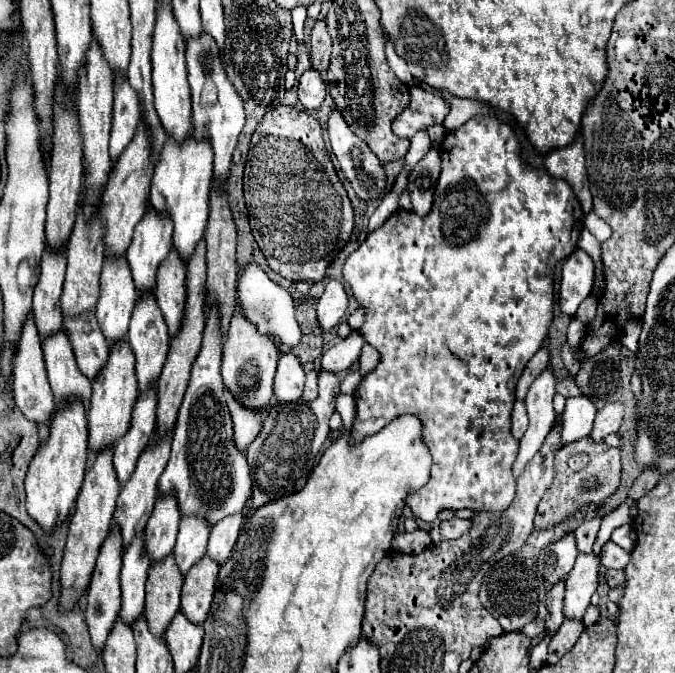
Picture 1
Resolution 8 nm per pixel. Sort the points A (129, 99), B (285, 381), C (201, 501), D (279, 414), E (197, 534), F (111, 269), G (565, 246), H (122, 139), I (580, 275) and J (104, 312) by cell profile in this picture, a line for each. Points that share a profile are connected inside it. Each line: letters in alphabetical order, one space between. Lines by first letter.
A H
B
C
D
E
F J
G
I

